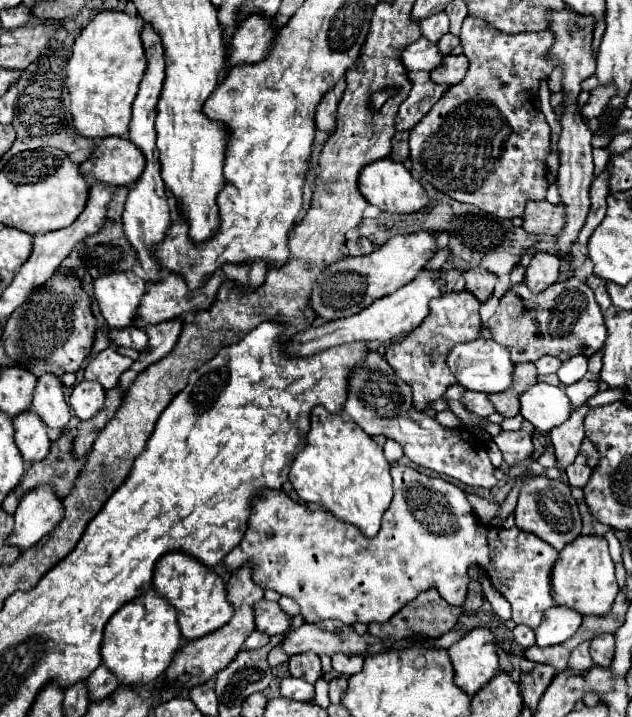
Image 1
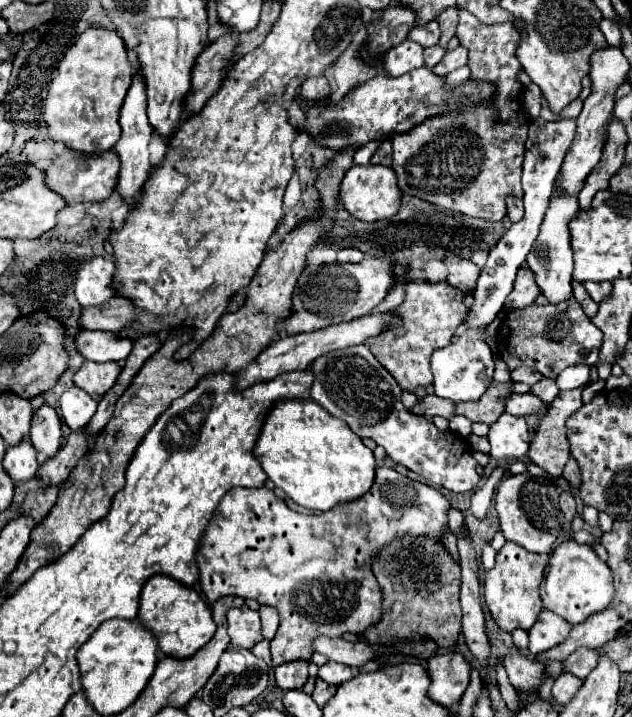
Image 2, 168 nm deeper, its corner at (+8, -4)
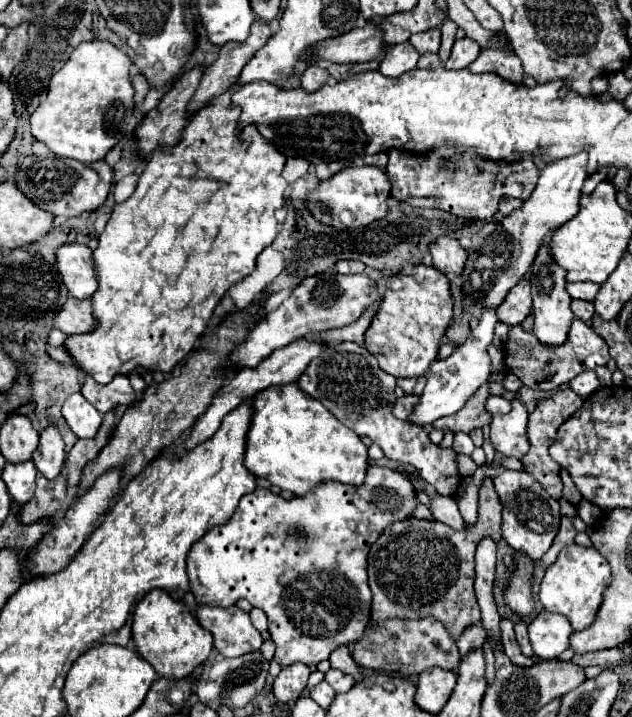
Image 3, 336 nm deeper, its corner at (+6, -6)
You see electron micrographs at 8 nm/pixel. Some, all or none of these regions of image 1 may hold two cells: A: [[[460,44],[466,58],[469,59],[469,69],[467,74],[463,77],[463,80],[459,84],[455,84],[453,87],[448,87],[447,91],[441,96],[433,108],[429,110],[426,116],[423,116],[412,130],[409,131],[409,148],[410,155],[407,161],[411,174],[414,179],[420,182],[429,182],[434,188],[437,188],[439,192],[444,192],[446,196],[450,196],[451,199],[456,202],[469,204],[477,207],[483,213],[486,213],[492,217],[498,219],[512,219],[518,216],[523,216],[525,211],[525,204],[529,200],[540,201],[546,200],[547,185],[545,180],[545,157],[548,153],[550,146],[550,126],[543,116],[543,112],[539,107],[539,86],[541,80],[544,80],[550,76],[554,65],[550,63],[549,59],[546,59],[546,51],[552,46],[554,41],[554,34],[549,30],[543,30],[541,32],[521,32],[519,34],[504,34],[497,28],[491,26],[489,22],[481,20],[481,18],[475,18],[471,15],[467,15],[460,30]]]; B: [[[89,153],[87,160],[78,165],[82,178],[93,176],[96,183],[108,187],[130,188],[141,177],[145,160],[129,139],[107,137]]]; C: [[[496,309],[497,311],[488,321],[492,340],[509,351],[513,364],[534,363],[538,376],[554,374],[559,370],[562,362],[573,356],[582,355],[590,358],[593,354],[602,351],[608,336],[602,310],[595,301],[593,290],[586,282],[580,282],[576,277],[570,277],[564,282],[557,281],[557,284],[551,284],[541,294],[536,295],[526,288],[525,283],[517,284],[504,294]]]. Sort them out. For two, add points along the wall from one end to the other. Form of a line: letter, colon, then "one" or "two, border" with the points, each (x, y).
A: one
B: one
C: two, border (562, 361), (556, 356), (543, 355), (533, 362)

